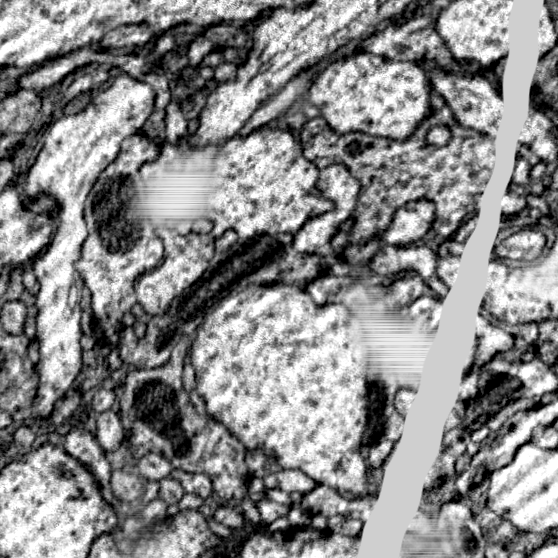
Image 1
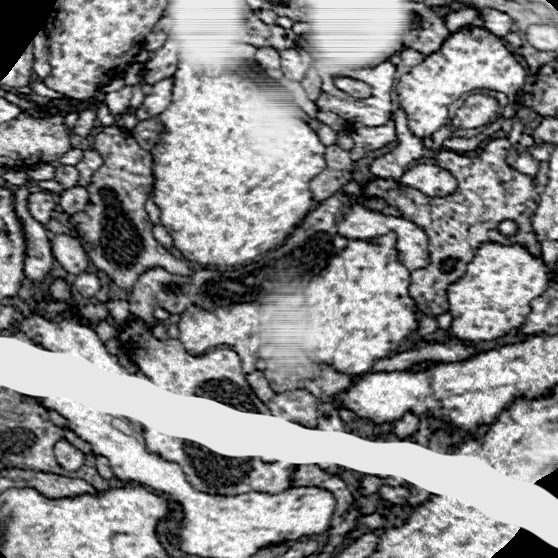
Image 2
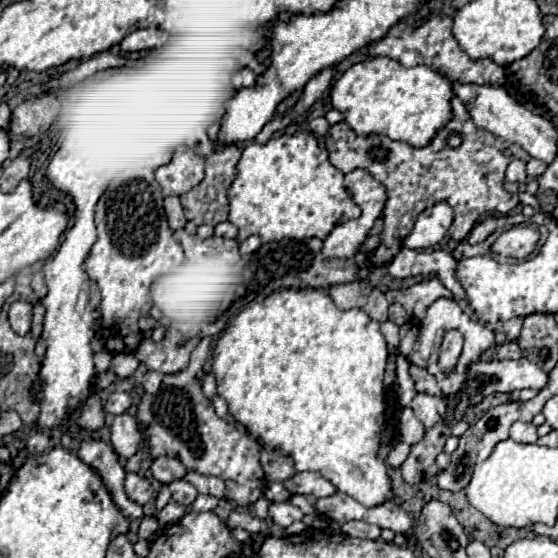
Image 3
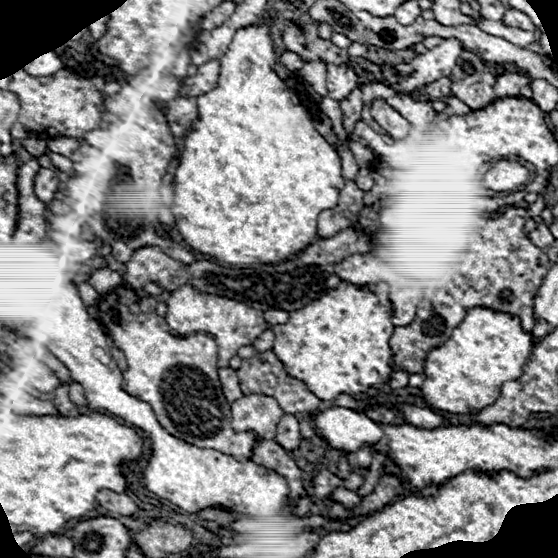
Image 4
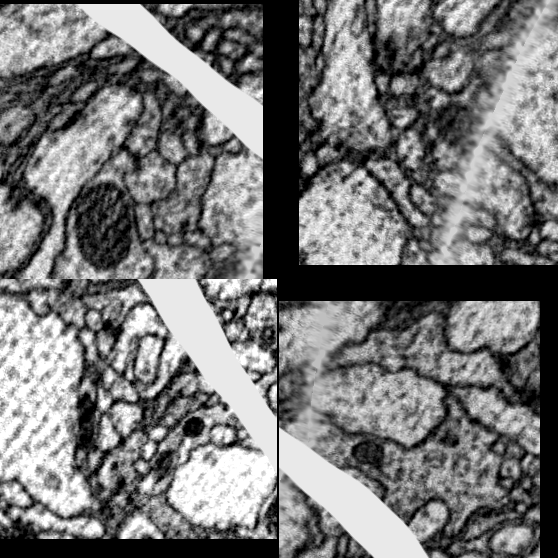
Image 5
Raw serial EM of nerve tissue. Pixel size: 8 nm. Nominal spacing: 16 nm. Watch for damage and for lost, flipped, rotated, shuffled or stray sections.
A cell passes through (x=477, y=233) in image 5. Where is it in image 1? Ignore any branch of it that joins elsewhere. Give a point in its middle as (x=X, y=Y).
(x=190, y=502)

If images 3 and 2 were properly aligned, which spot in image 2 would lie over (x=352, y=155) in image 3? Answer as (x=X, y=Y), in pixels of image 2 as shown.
(x=429, y=280)

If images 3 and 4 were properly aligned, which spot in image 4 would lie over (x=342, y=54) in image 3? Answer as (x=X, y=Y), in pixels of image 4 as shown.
(x=456, y=429)

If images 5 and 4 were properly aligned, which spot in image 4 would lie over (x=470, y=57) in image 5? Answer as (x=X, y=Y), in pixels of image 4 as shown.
(x=172, y=266)

